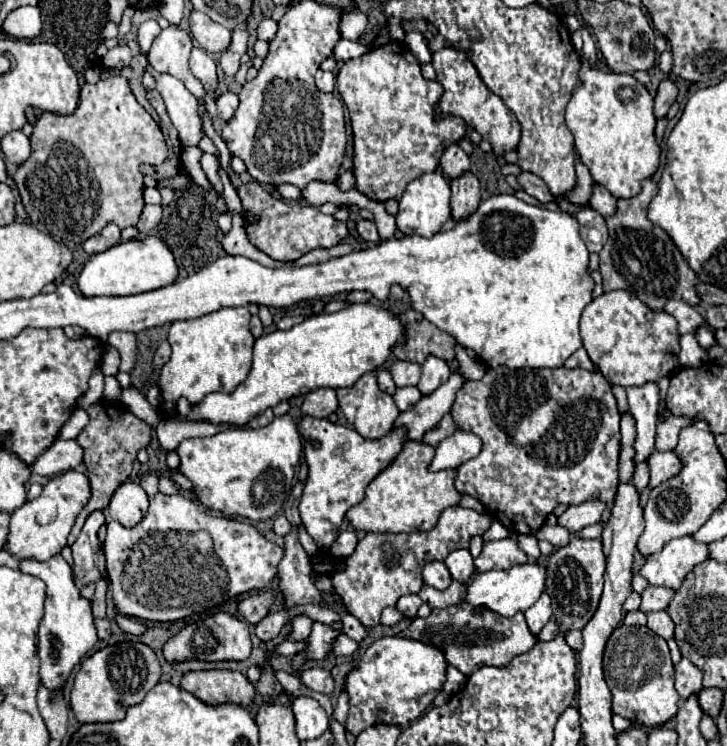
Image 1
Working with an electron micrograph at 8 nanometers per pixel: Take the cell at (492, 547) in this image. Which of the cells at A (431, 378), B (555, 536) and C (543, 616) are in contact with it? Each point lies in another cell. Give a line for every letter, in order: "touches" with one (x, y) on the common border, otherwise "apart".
A: apart
B: apart
C: apart

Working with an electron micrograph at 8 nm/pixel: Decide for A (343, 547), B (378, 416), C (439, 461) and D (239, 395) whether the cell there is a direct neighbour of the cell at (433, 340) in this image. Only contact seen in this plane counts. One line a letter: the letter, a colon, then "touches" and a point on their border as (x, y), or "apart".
A: apart
B: apart
C: apart
D: touches (403, 334)

